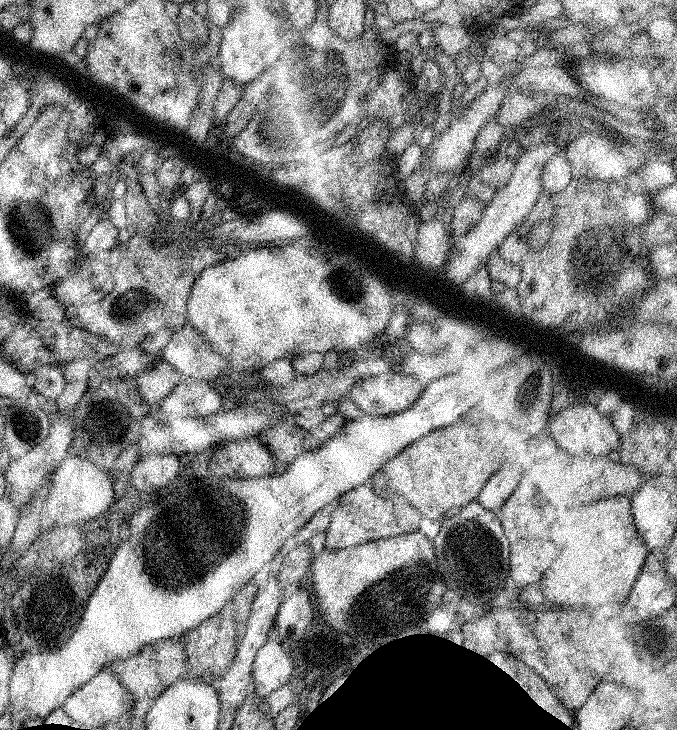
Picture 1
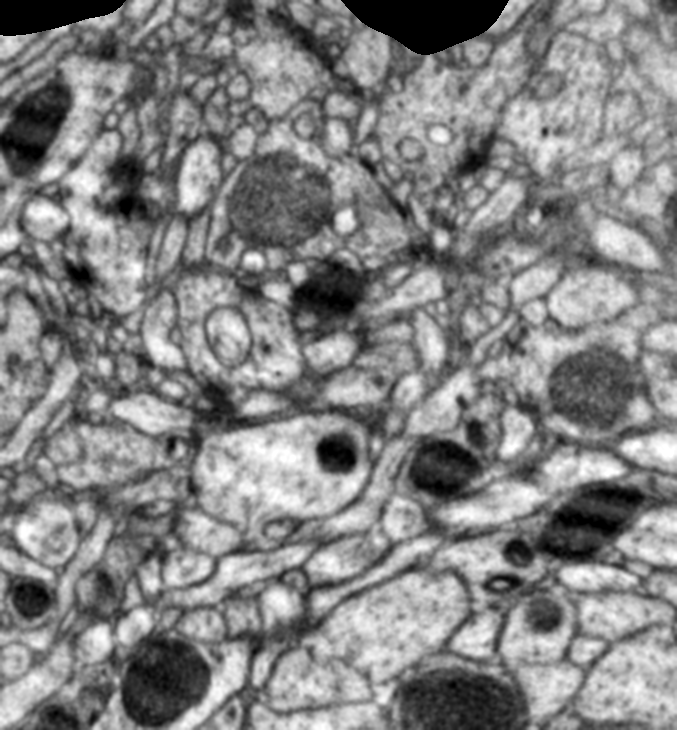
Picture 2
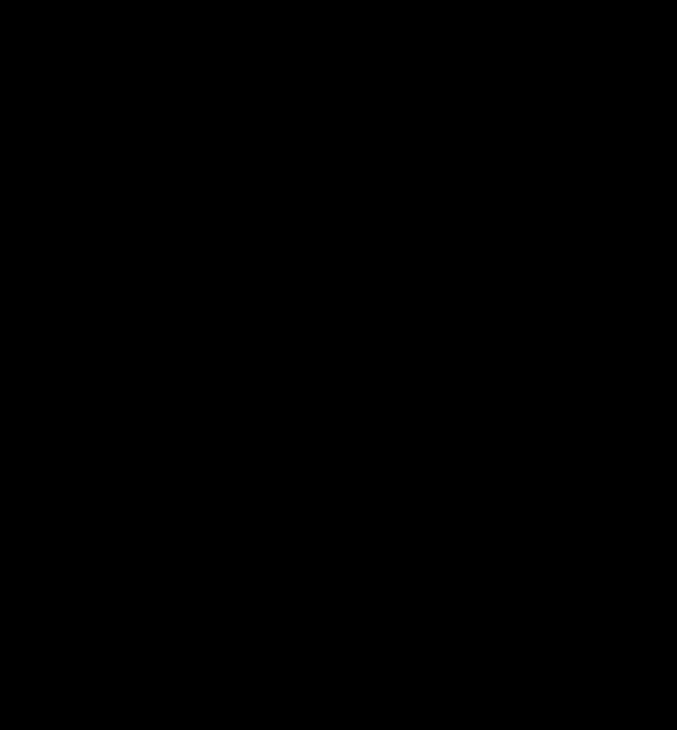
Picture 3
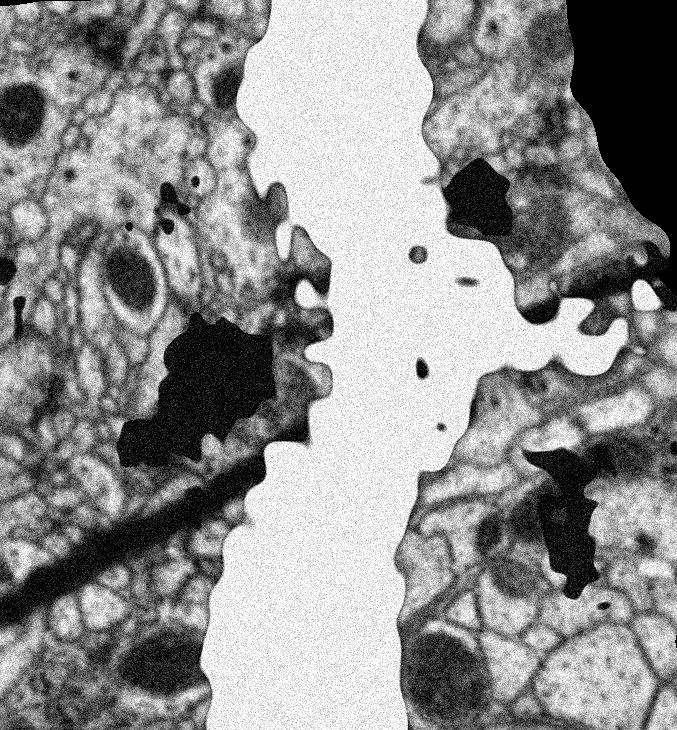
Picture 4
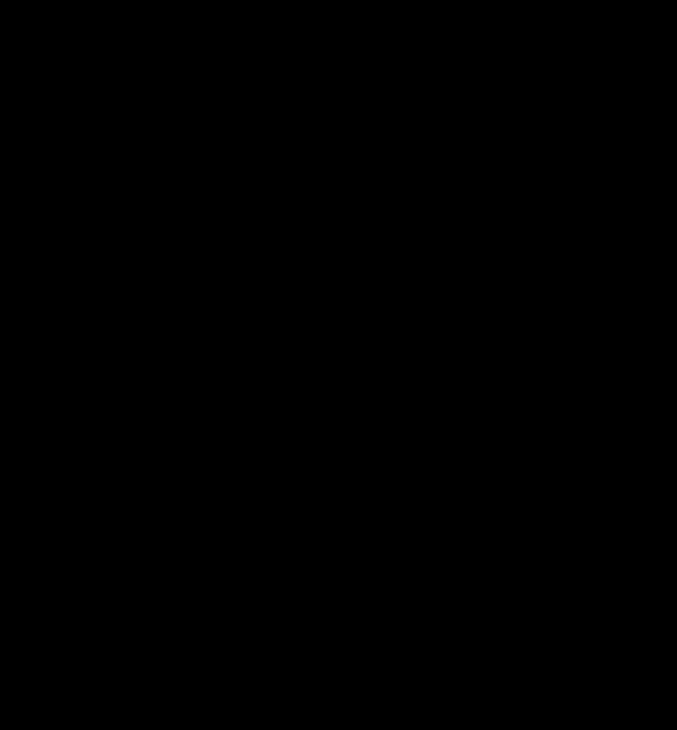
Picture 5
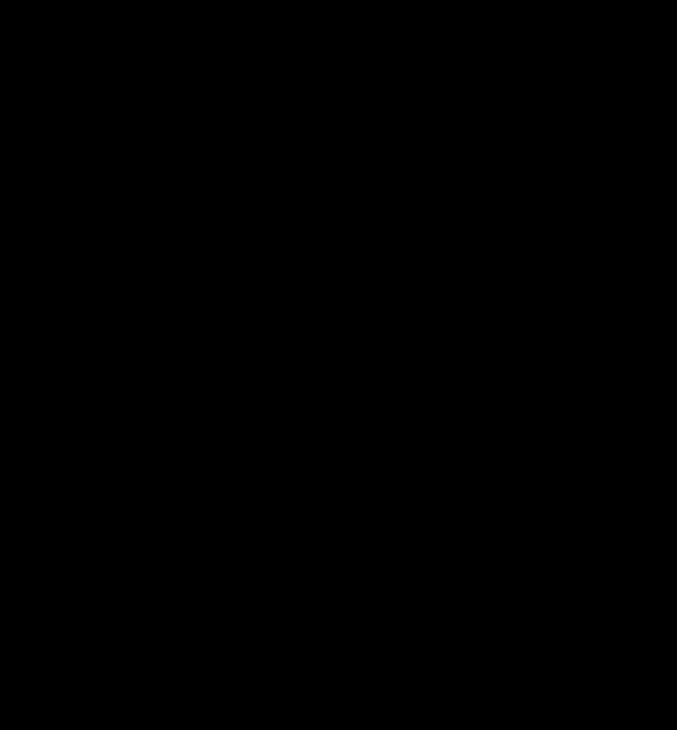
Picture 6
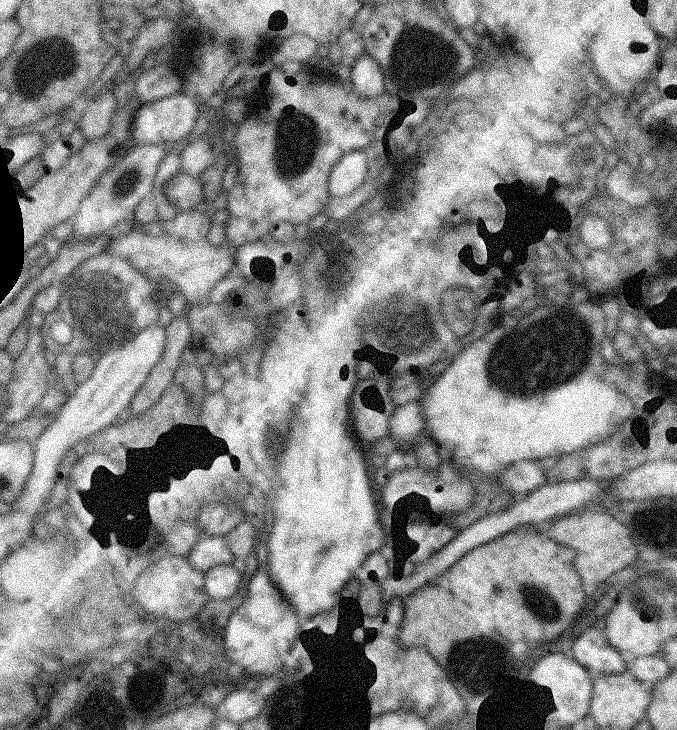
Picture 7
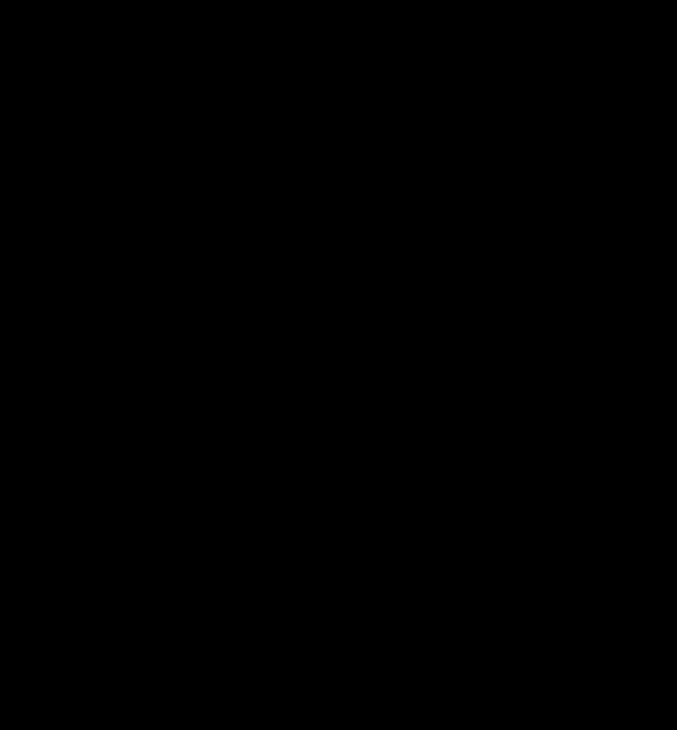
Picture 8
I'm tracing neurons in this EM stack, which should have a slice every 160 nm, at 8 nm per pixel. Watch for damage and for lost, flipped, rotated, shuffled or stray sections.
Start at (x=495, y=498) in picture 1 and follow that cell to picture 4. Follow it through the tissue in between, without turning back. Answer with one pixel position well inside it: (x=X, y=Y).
(x=463, y=611)

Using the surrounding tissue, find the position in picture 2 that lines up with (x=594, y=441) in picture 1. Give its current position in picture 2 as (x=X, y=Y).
(x=608, y=579)

